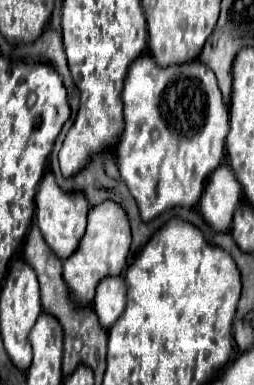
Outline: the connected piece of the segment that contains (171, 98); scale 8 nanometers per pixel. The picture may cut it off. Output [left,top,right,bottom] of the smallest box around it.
[117,54,229,222]

